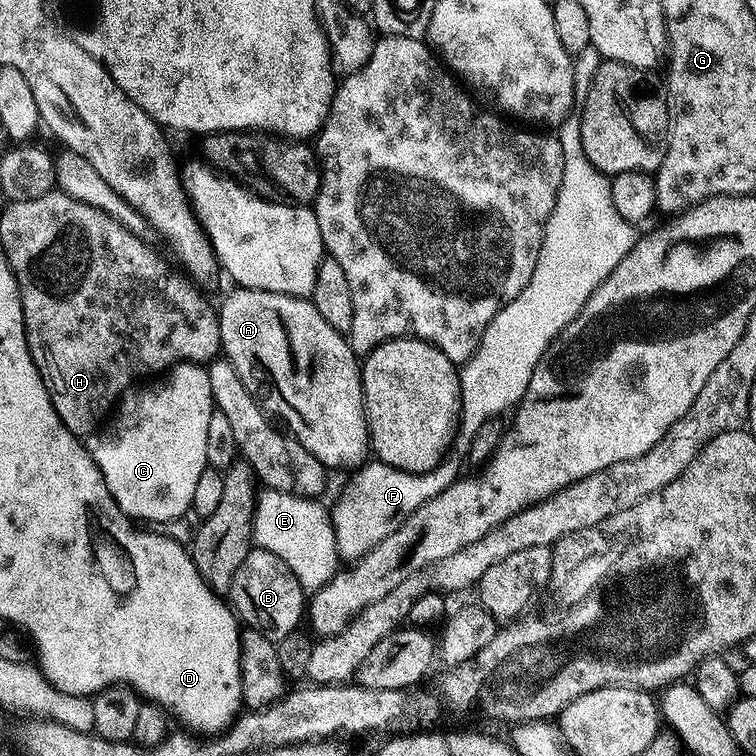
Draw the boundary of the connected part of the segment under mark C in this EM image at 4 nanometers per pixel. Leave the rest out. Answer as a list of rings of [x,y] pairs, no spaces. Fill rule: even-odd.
[[[187,362],[174,364],[159,378],[148,383],[152,382],[145,388],[133,386],[126,389],[107,423],[87,437],[86,447],[114,502],[125,516],[136,522],[153,520],[156,524],[164,524],[167,520],[178,519],[184,511],[187,513],[191,509],[194,485],[202,470],[209,467],[206,434],[210,430],[214,405],[207,367]]]

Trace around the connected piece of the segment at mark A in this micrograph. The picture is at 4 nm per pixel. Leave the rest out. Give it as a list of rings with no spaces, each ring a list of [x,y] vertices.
[[[239,286],[233,287],[231,290],[233,292],[221,302],[220,308],[218,304],[220,347],[223,355],[225,357],[228,355],[227,363],[239,374],[241,382],[246,386],[246,390],[256,398],[265,413],[275,417],[291,435],[295,436],[299,444],[306,446],[306,450],[310,450],[310,454],[314,454],[314,458],[321,460],[325,469],[348,468],[347,470],[355,470],[359,468],[361,464],[369,459],[370,441],[368,438],[368,419],[364,413],[364,387],[360,381],[362,364],[357,353],[353,352],[352,345],[348,343],[341,332],[334,330],[334,326],[330,326],[330,322],[326,322],[326,318],[322,318],[322,314],[318,314],[318,310],[313,306],[311,299],[299,296],[283,296],[277,292],[241,288]]]

